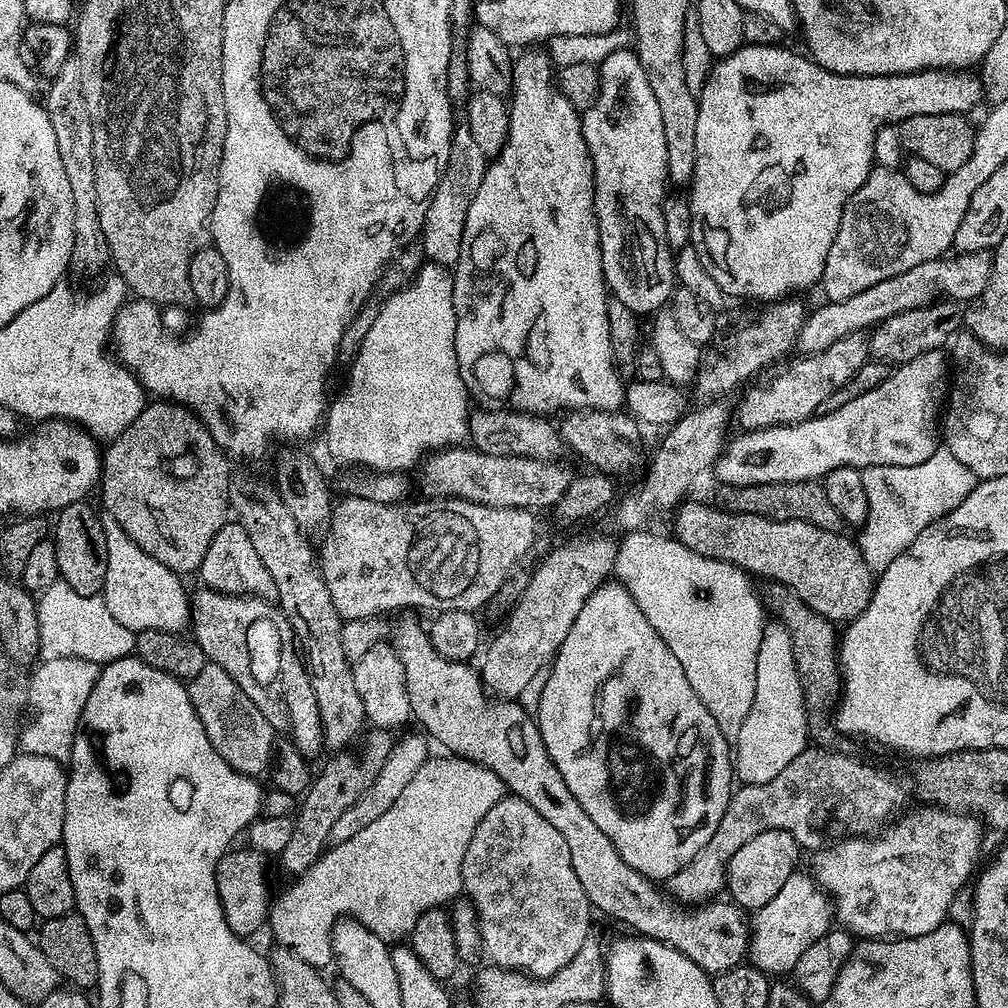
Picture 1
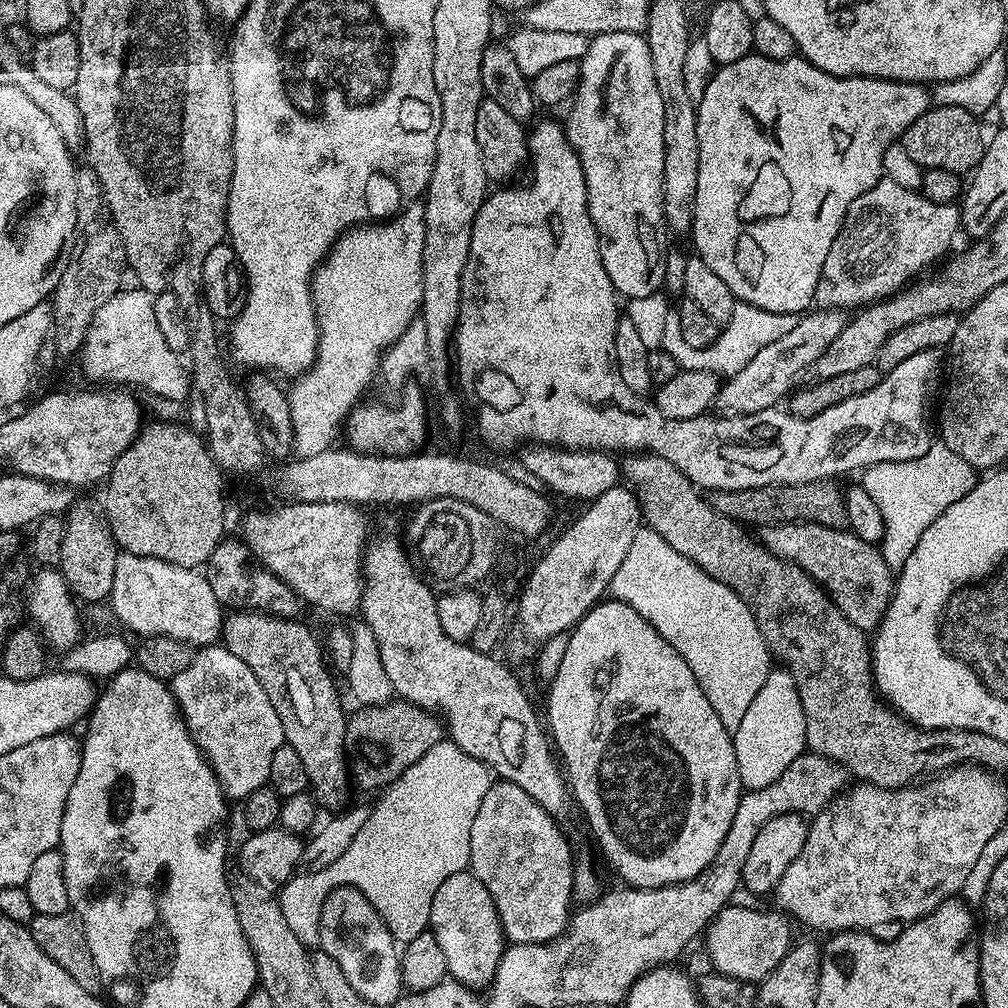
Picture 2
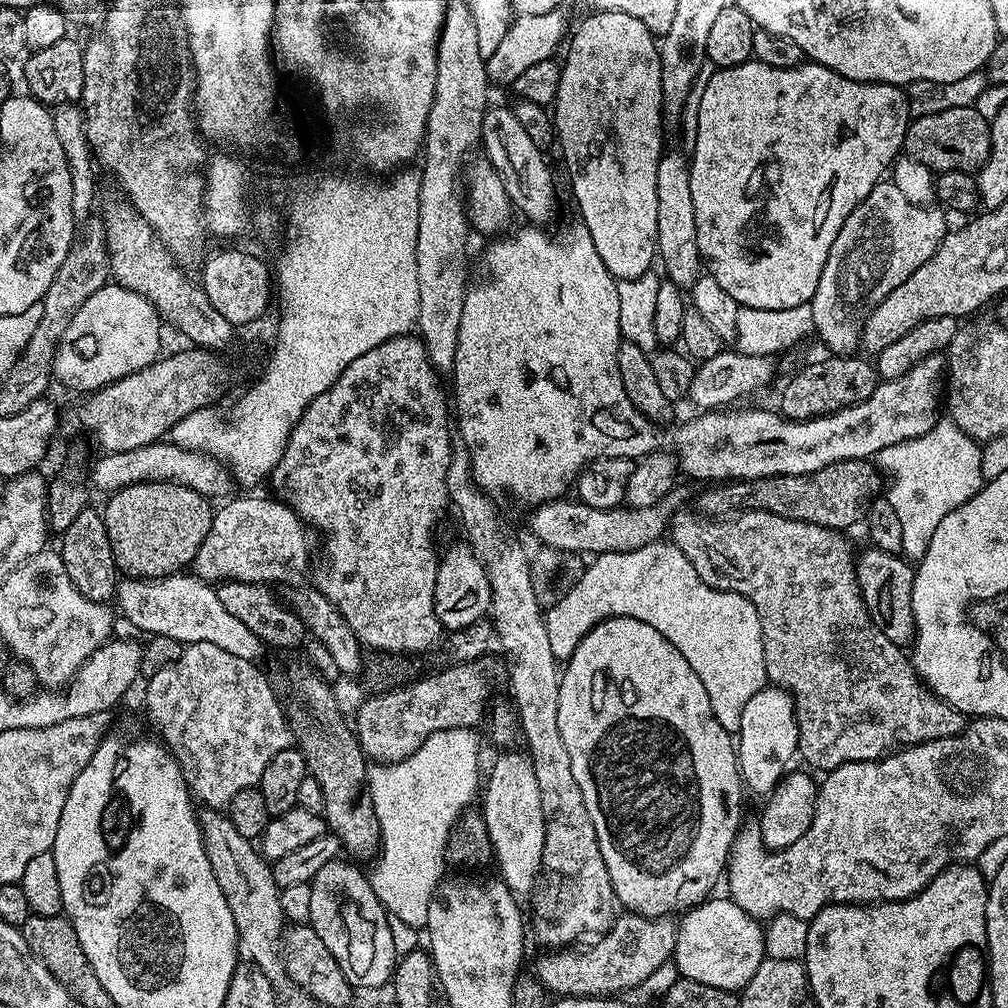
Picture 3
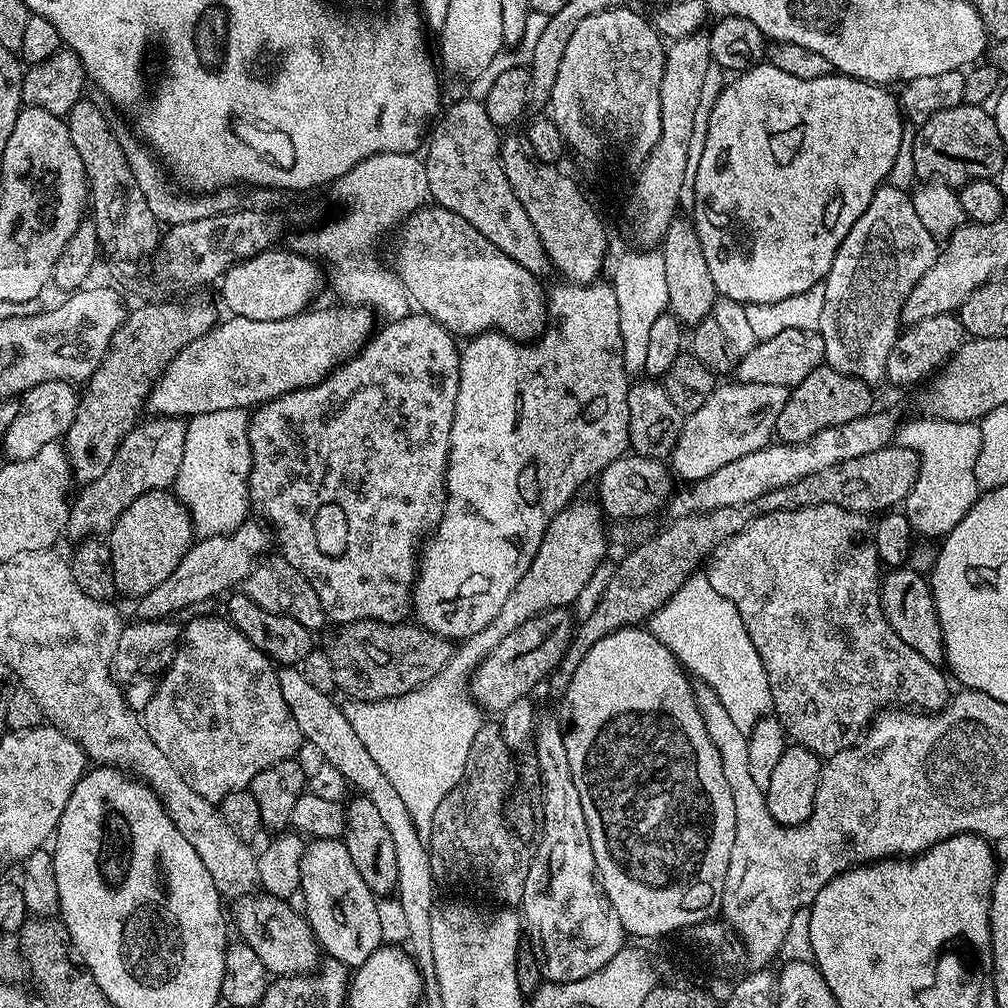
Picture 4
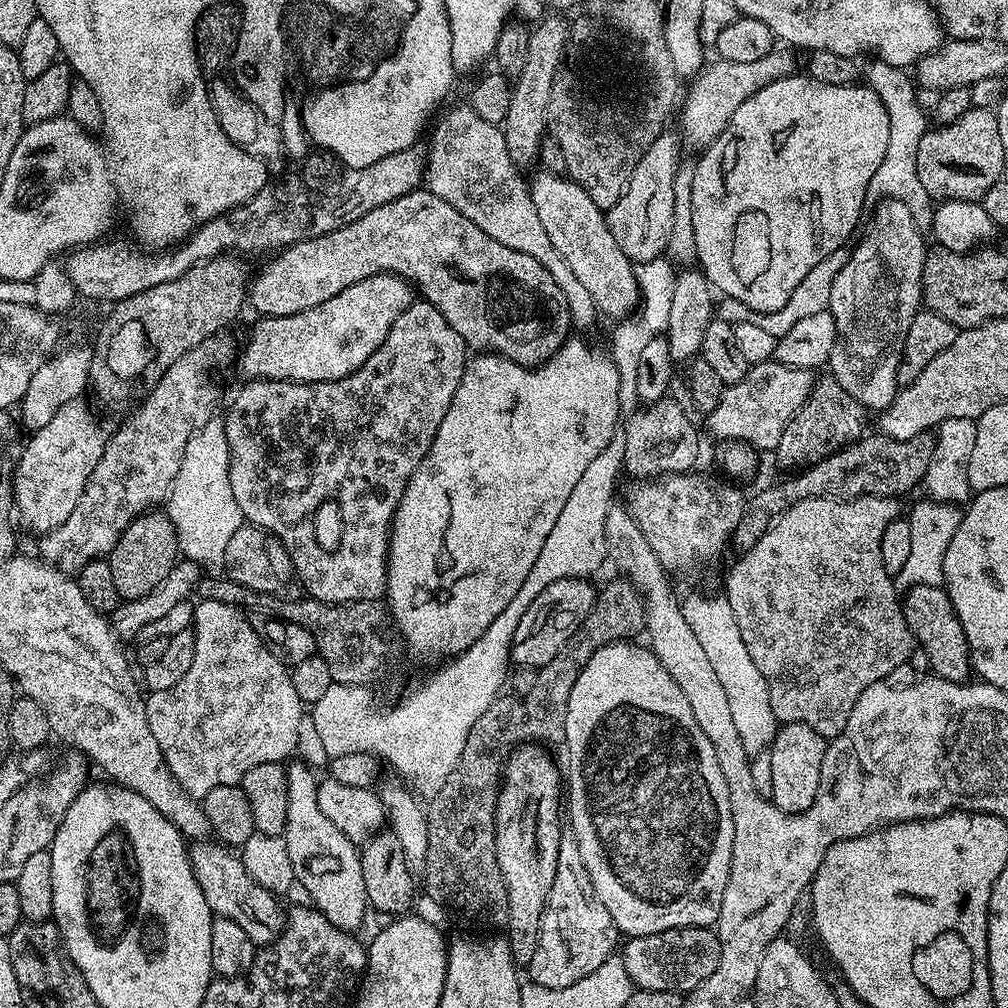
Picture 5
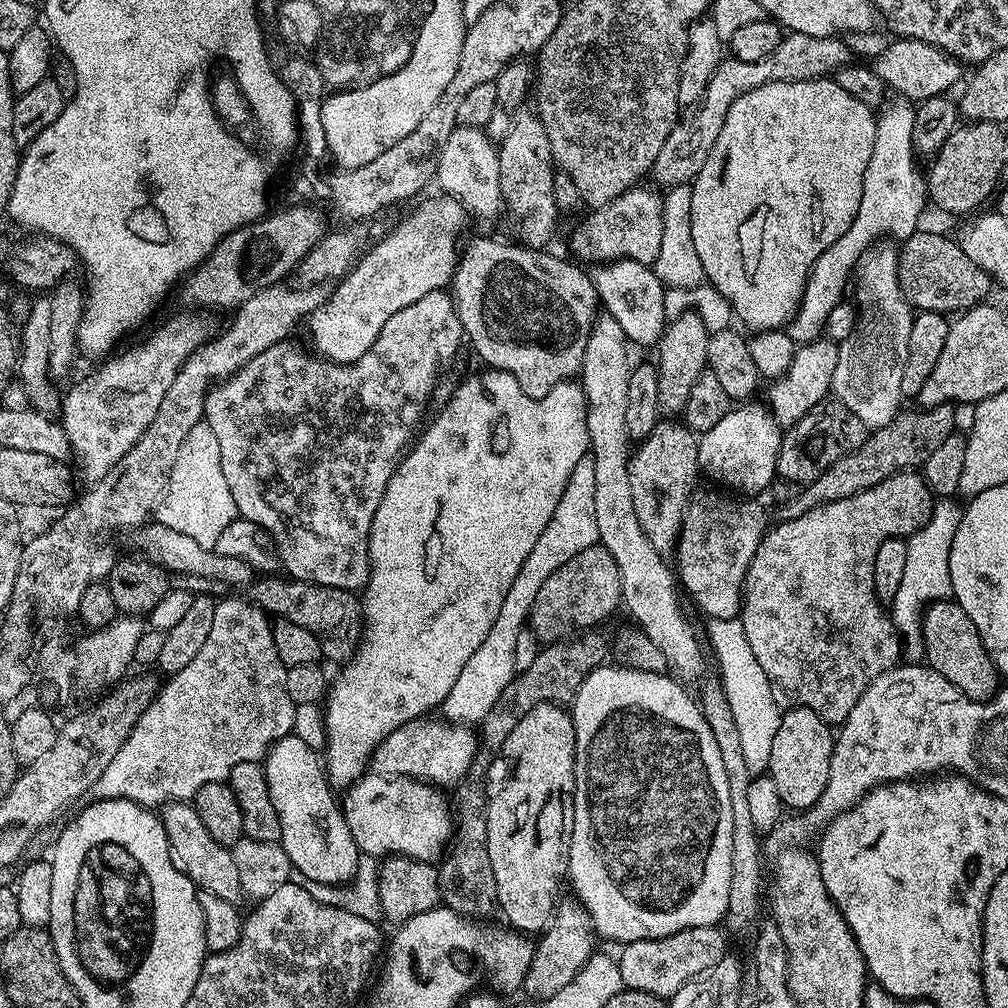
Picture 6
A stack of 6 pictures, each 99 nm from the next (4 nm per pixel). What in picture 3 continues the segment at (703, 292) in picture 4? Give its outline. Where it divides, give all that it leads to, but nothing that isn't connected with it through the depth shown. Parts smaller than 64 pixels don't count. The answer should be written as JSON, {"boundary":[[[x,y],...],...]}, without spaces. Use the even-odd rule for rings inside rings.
{"boundary":[[[665,151],[658,162],[658,242],[656,251],[659,263],[664,263],[663,275],[674,281],[681,290],[690,290],[702,274],[702,257],[698,250],[698,230],[694,222],[694,198],[690,198],[690,163],[683,151]]]}

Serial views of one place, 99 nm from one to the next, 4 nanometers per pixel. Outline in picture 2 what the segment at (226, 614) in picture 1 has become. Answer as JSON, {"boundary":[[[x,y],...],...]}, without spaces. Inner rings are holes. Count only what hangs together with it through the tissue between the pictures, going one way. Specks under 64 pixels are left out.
{"boundary":[[[236,610],[225,619],[222,644],[230,650],[230,654],[238,654],[238,658],[242,658],[242,662],[246,662],[250,670],[254,670],[258,682],[262,682],[262,690],[270,694],[270,702],[274,702],[274,710],[278,710],[278,718],[282,718],[284,739],[298,753],[298,759],[306,769],[306,778],[319,807],[340,810],[349,803],[350,761],[344,743],[348,716],[340,705],[340,696],[336,693],[335,686],[332,685],[333,673],[326,663],[326,652],[321,641],[319,644],[312,637],[311,630],[300,623],[299,619],[283,620],[277,616],[268,616],[265,612]]]}

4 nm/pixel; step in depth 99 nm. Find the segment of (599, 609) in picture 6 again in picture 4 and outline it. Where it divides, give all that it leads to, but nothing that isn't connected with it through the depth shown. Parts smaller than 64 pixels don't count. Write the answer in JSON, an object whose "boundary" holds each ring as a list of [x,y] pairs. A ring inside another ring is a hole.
{"boundary":[[[567,607],[547,608],[522,622],[486,658],[470,677],[470,695],[485,713],[504,713],[514,702],[525,699],[535,684],[549,679],[560,667],[574,631],[574,616]]]}

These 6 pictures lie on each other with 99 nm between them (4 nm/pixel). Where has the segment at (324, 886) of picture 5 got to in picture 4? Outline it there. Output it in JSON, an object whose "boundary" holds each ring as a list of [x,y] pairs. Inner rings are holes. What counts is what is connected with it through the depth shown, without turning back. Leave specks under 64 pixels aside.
{"boundary":[[[313,839],[305,847],[300,867],[300,890],[306,898],[303,915],[312,928],[312,933],[323,951],[329,957],[347,964],[355,970],[366,962],[374,950],[382,947],[380,935],[384,928],[380,925],[378,897],[362,882],[358,866],[350,858],[343,839]]]}

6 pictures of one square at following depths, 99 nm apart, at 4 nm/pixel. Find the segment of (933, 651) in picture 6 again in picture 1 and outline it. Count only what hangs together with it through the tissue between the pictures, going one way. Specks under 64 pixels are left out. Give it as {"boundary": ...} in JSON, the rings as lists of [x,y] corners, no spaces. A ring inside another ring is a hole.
{"boundary":[[[691,500],[681,503],[674,512],[676,515],[674,539],[682,546],[711,560],[723,560],[724,563],[732,564],[753,577],[761,576],[764,582],[775,581],[782,587],[789,588],[799,600],[810,606],[810,610],[822,614],[830,621],[847,622],[858,618],[858,614],[866,610],[872,597],[874,573],[866,566],[860,553],[860,545],[853,537],[851,540],[850,537],[844,536],[843,531],[822,530],[810,522],[771,520],[758,514],[725,512],[719,506],[711,508],[708,504],[699,504],[698,501]]]}

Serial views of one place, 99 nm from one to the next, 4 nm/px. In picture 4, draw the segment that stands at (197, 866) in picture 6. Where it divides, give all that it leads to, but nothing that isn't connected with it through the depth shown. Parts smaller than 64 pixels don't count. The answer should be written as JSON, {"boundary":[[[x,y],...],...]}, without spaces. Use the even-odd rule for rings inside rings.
{"boundary":[[[256,895],[241,898],[231,905],[230,916],[236,919],[239,939],[248,944],[258,958],[262,958],[266,970],[273,977],[303,976],[317,971],[322,960],[322,949],[307,919],[277,896]]]}

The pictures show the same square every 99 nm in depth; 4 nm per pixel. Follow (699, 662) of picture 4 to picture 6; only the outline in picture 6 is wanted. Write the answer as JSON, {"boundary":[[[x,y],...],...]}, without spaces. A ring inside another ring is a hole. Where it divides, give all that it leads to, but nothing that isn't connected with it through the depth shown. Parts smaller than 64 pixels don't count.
{"boundary":[[[739,618],[727,620],[709,619],[708,644],[716,655],[716,668],[722,690],[726,694],[726,702],[730,702],[730,714],[734,714],[734,726],[738,726],[738,739],[742,742],[742,758],[746,762],[746,770],[753,776],[765,775],[770,766],[770,749],[774,746],[774,734],[778,734],[778,722],[782,709],[772,693],[772,683],[766,678],[766,670],[758,666],[758,658],[754,658],[754,650],[750,650],[750,642],[746,642],[746,630],[742,630]]]}

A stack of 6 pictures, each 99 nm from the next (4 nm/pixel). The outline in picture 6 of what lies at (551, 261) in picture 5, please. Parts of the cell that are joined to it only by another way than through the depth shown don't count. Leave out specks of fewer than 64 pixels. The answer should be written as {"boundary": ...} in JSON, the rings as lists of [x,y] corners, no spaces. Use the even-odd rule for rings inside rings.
{"boundary":[[[457,125],[443,147],[437,164],[437,185],[452,199],[459,201],[471,215],[494,218],[503,211],[501,171],[498,169],[497,145],[485,135],[483,129]]]}

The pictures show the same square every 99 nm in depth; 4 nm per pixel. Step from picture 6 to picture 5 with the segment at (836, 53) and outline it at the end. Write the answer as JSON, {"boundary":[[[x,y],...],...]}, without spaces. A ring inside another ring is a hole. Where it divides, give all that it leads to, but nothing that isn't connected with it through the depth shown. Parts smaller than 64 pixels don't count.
{"boundary":[[[774,48],[770,54],[758,58],[753,62],[731,62],[725,59],[715,59],[707,63],[699,74],[691,81],[691,88],[682,102],[679,111],[680,128],[678,132],[681,137],[681,145],[688,151],[697,150],[702,152],[714,143],[724,132],[729,124],[730,118],[738,106],[746,102],[747,98],[753,96],[762,87],[768,86],[770,82],[781,80],[786,76],[793,75],[796,71],[795,53],[788,48]]]}

